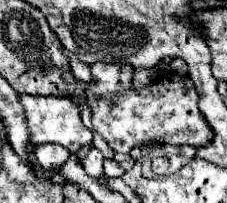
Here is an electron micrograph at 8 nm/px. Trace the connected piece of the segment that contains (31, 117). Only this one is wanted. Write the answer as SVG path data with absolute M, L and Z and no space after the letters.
M20 93L18 95L18 101L20 105L24 107L24 117L26 117L26 123L28 123L28 131L30 131L30 165L35 173L41 177L52 178L56 172L44 171L38 164L33 147L40 145L40 143L60 143L64 145L66 149L70 149L70 153L76 153L80 147L84 145L90 145L92 143L92 131L80 121L80 111L78 107L70 101L70 97L62 97L62 95L26 95L26 93Z

